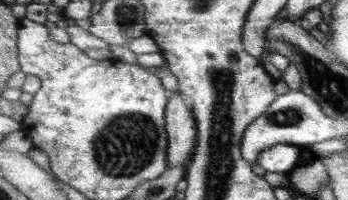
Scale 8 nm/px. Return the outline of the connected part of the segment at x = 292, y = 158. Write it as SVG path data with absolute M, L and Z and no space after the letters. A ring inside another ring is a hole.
M277 144L270 146L260 154L259 165L268 172L289 174L307 157L305 149L298 145Z

